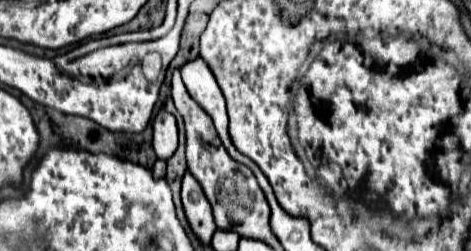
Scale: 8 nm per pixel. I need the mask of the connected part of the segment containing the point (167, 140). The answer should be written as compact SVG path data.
M159 110L153 120L153 150L159 160L167 160L177 150L177 122L175 116Z

